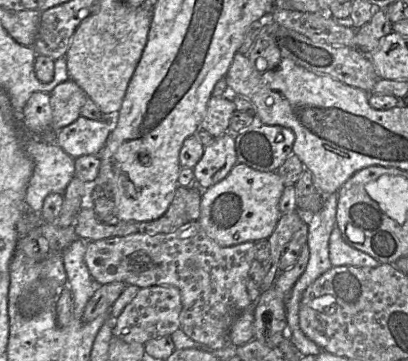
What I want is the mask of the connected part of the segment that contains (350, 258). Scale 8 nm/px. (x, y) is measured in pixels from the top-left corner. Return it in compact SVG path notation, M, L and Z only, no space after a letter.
M337 225L332 230L329 240L329 258L334 267L343 265L377 267L380 264L386 264L350 246L343 239L342 233Z

